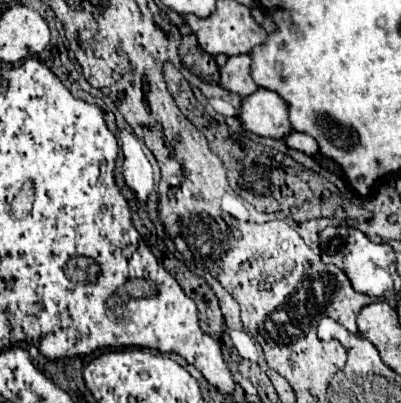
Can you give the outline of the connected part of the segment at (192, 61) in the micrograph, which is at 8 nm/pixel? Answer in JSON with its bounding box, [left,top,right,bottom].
[179,34,219,84]

